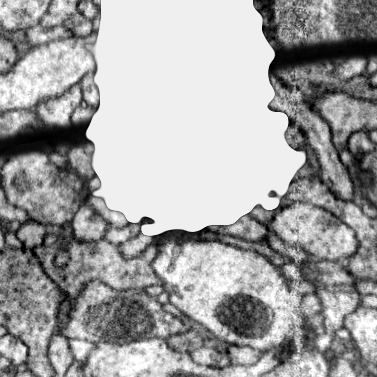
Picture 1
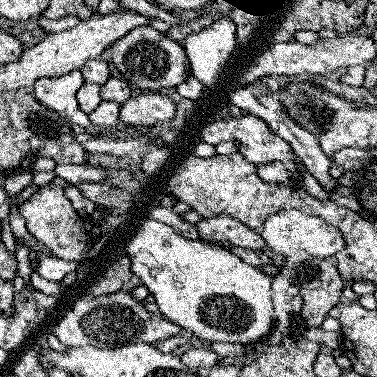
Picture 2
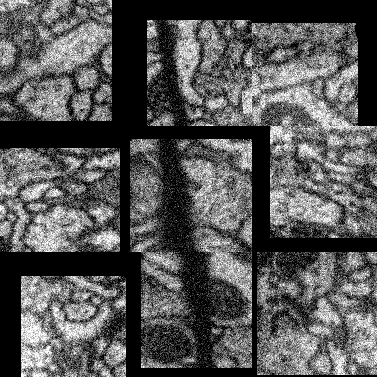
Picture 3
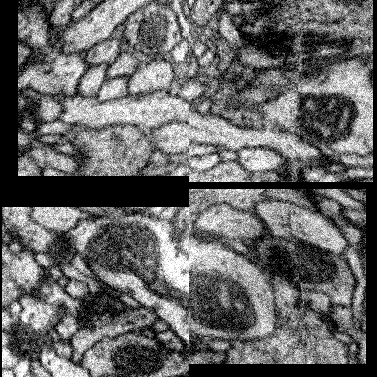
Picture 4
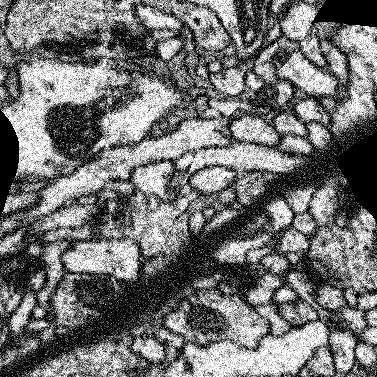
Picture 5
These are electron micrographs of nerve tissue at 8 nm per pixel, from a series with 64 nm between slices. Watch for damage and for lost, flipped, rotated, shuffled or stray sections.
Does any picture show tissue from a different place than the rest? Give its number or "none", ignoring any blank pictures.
none

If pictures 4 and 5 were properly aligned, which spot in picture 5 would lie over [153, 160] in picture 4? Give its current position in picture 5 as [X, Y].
[236, 196]

